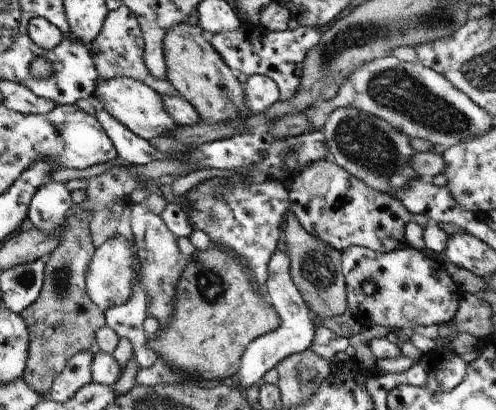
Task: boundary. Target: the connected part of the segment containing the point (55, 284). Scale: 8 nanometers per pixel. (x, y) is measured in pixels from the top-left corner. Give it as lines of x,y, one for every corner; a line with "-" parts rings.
72,205
65,215
66,232
44,264
44,278
38,298
18,316
28,332
28,351
21,380
36,394
50,391
52,380
66,362
80,351
97,350
94,334
105,325
103,312
86,295
85,277
95,247
91,244
88,222
91,212

